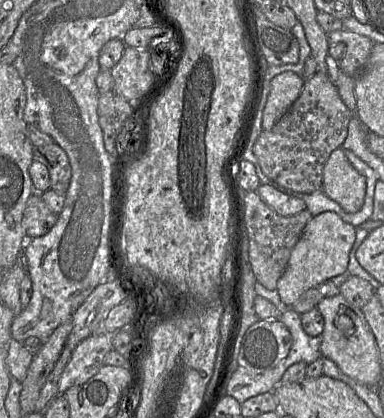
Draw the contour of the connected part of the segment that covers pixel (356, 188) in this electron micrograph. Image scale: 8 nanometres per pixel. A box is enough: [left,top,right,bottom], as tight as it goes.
[322,149,366,213]

